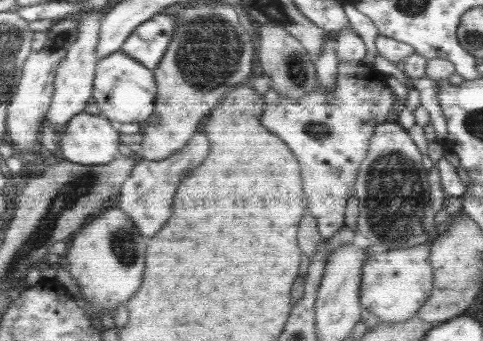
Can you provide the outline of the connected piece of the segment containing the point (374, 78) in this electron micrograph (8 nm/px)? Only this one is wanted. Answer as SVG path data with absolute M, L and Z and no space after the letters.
M363 60L347 61L338 67L337 84L333 90L323 90L319 84L319 90L315 90L310 96L303 97L301 101L295 102L289 97L279 95L275 90L269 90L262 96L265 103L265 112L262 115L263 126L271 130L273 134L279 134L295 154L299 154L299 162L303 162L303 186L309 202L309 215L318 220L318 230L324 240L330 238L344 227L345 206L348 198L354 195L354 186L358 178L358 170L366 160L370 151L370 141L379 125L382 125L393 106L393 94L387 88L389 84L383 82L385 75L368 65Z

